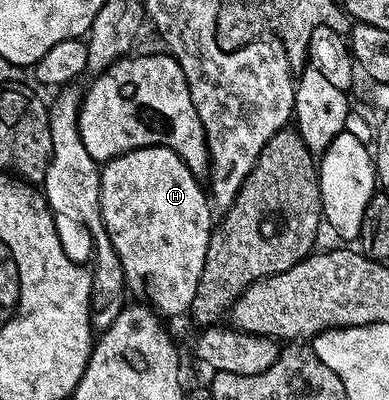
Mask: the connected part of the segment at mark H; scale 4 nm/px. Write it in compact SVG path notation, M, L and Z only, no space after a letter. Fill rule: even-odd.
M147 146L119 154L119 158L104 161L100 169L101 217L111 238L111 246L115 246L115 254L119 254L126 289L162 317L184 317L195 298L199 274L203 274L207 246L215 227L214 209L202 181L189 169L187 162L175 154L175 150L163 146Z

